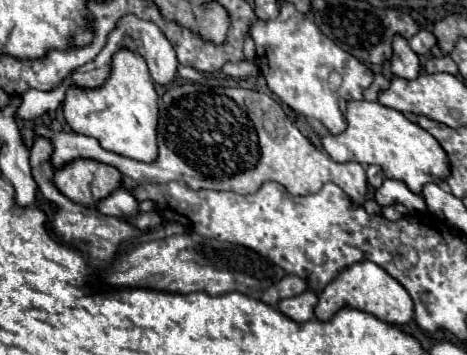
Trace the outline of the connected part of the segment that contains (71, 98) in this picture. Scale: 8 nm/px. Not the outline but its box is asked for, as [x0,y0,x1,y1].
[62,48,158,162]

